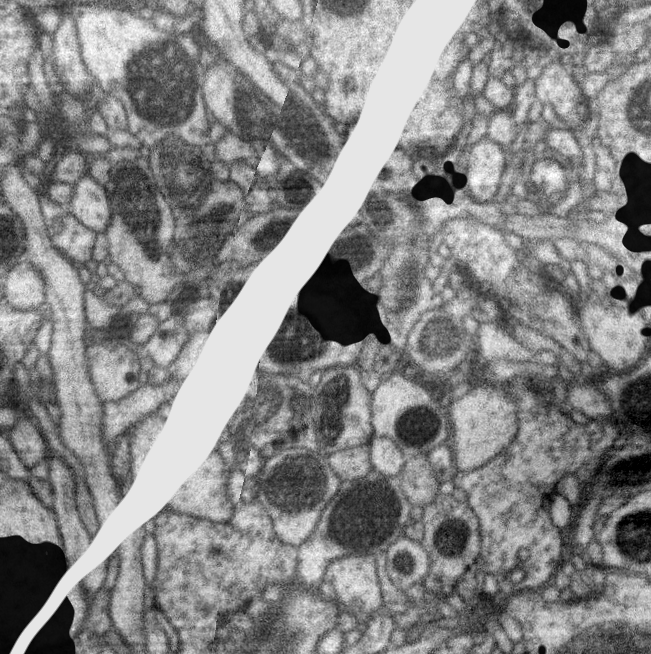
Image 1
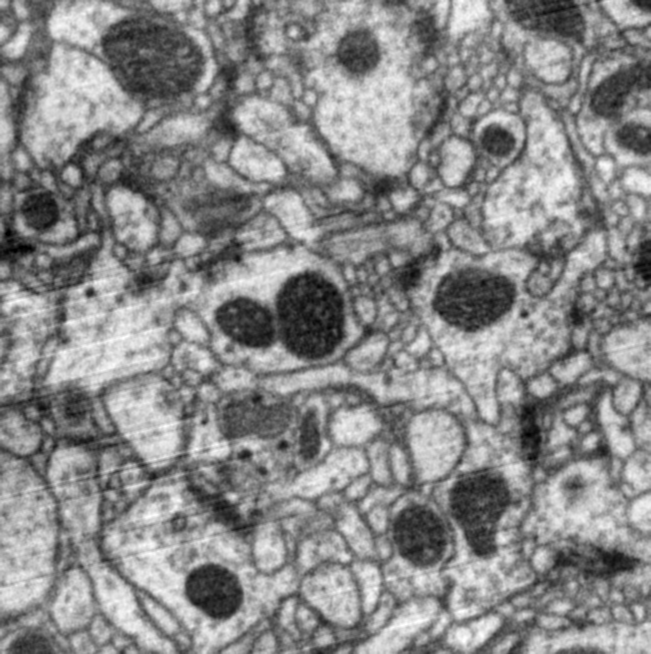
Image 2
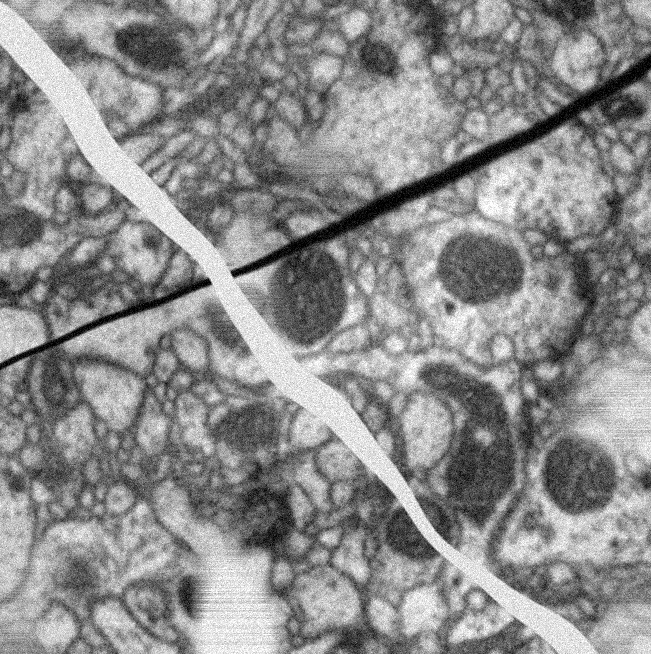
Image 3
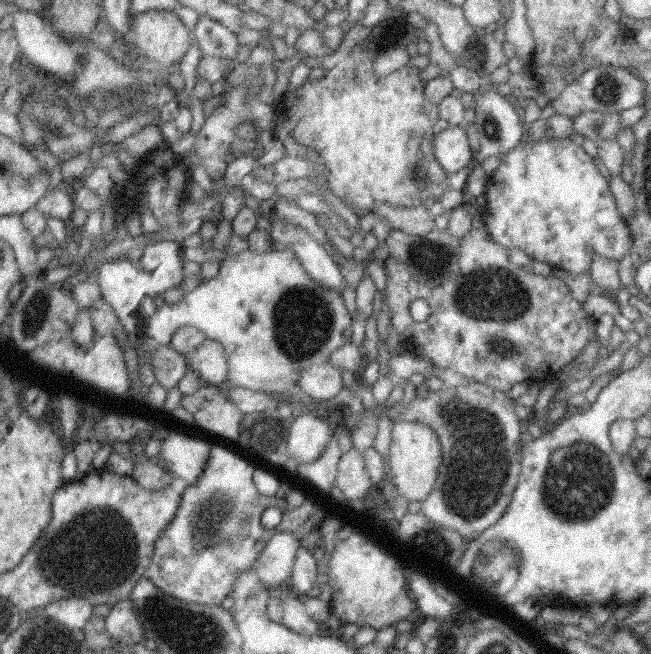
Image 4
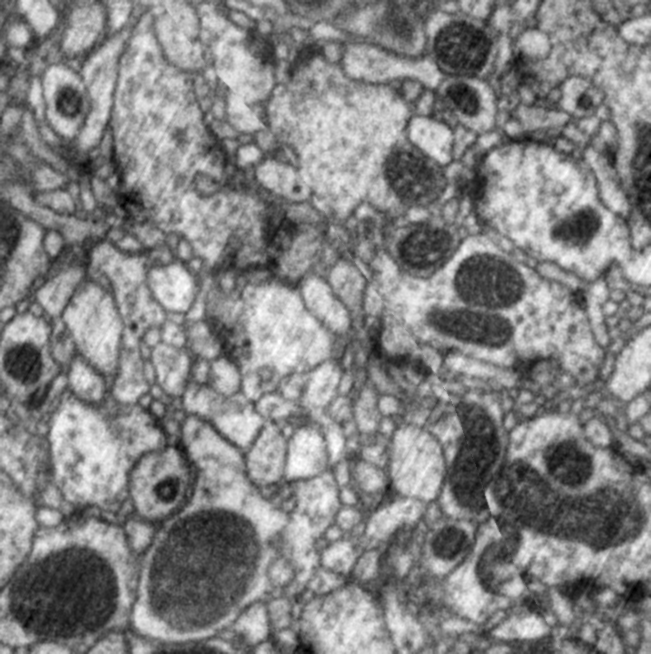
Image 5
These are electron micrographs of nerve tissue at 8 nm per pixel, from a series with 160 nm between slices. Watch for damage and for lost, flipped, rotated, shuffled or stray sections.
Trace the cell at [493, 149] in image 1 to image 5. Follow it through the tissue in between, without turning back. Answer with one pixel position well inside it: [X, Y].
[431, 136]

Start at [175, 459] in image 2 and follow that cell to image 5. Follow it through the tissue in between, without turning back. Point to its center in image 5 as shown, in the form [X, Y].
[90, 315]

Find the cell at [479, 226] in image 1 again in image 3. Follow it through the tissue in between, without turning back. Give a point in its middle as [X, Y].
[470, 278]

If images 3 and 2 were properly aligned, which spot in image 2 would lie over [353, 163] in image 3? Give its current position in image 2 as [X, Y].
[332, 159]

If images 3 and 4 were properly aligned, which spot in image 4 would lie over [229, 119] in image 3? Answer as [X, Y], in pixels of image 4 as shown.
[195, 141]

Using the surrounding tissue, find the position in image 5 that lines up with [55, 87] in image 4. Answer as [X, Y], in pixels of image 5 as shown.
[81, 73]

